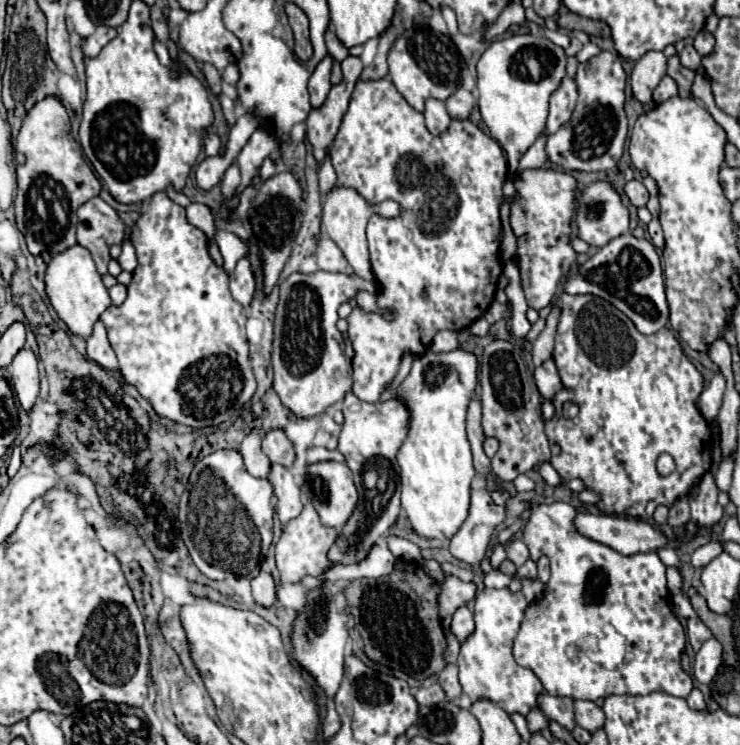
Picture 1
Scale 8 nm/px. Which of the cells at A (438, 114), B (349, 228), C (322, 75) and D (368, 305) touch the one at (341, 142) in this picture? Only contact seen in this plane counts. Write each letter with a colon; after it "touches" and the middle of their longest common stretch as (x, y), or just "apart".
A: touches (429, 130)
B: touches (368, 245)
C: apart
D: touches (366, 312)

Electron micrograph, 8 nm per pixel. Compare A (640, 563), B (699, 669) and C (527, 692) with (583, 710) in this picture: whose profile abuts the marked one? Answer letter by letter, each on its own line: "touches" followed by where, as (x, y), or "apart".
A: touches (584, 699)
B: apart
C: apart

